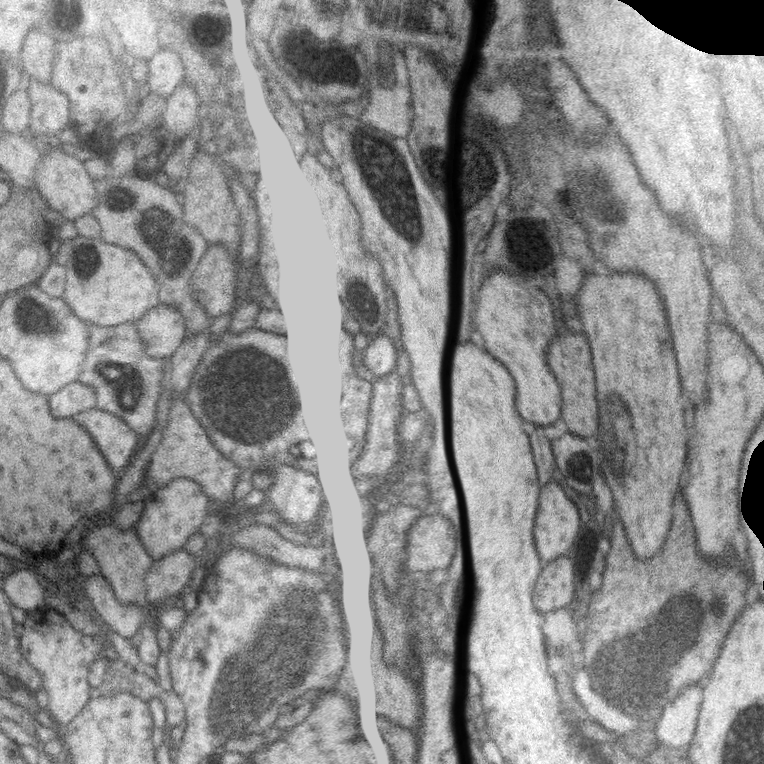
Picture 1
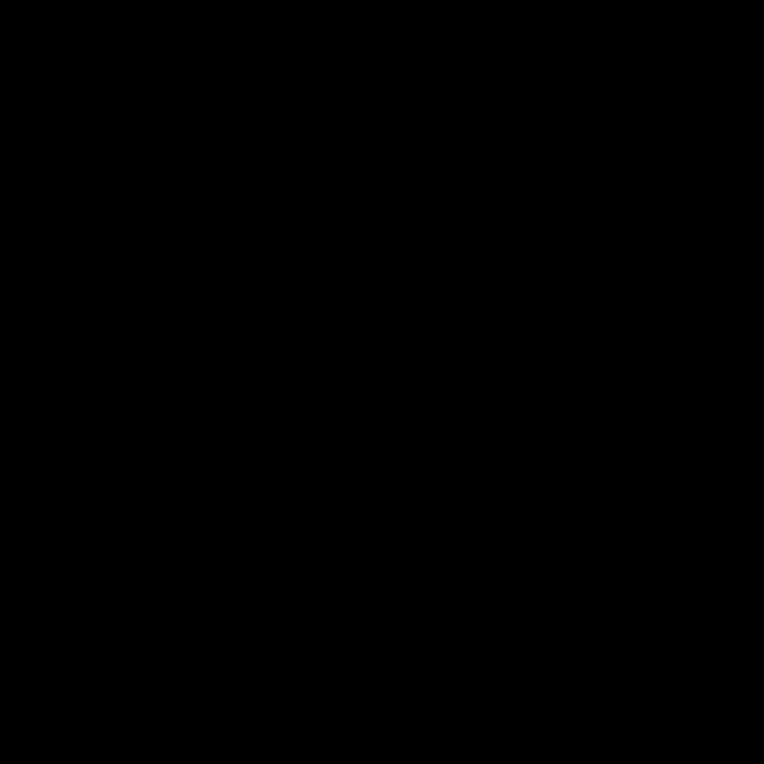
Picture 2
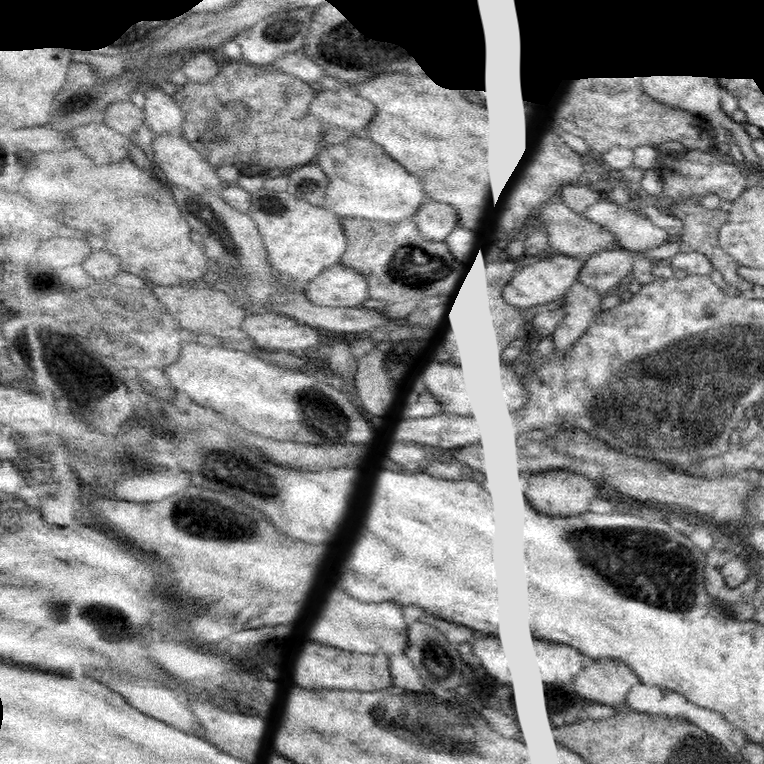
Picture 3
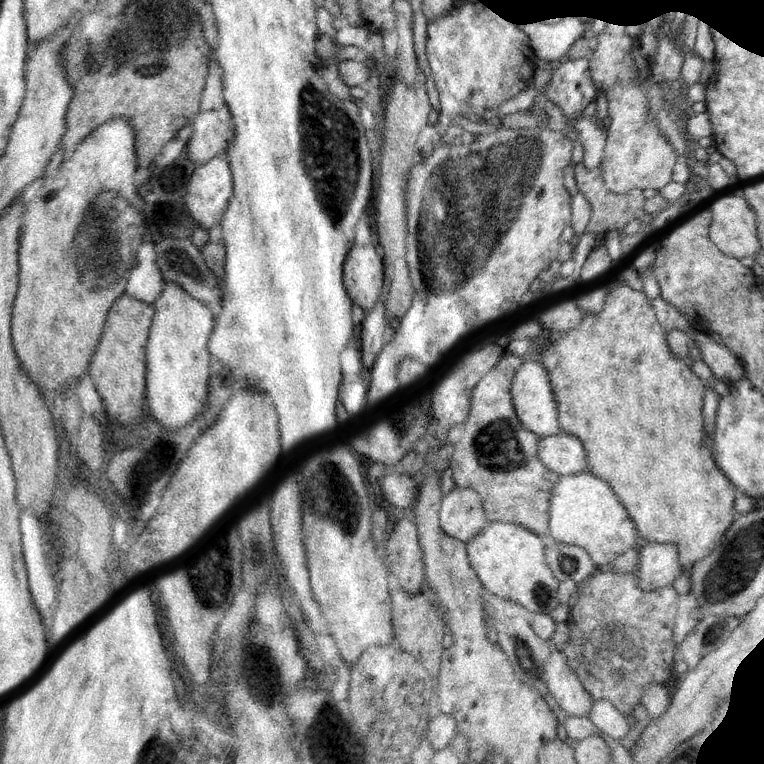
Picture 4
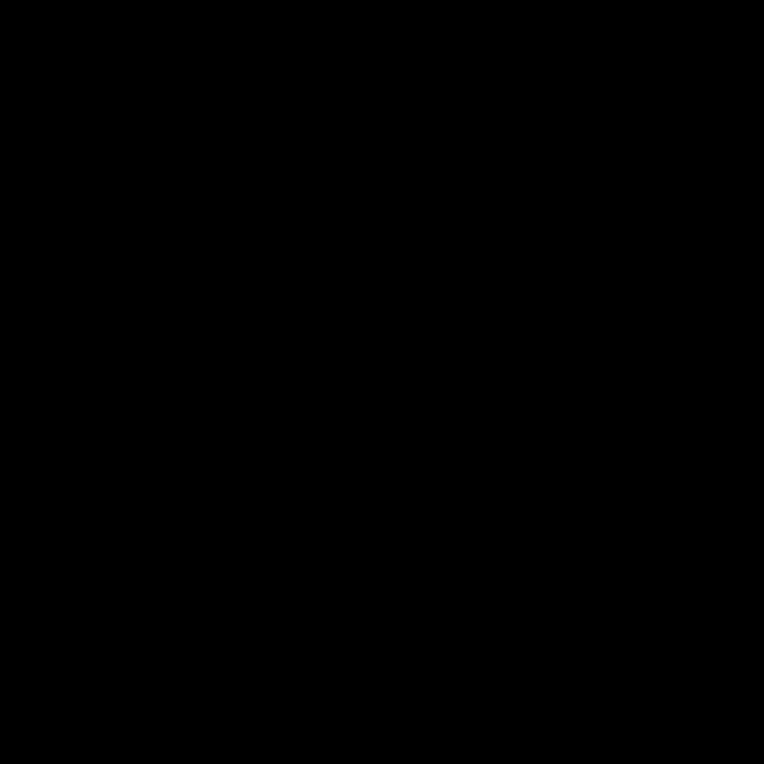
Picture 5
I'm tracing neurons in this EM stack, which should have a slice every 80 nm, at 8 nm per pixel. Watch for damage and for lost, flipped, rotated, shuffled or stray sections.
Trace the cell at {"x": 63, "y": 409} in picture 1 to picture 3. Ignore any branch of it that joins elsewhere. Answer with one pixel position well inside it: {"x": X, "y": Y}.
{"x": 435, "y": 220}

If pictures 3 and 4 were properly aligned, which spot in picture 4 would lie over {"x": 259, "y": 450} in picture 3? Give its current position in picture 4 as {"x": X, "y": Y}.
{"x": 287, "y": 543}

